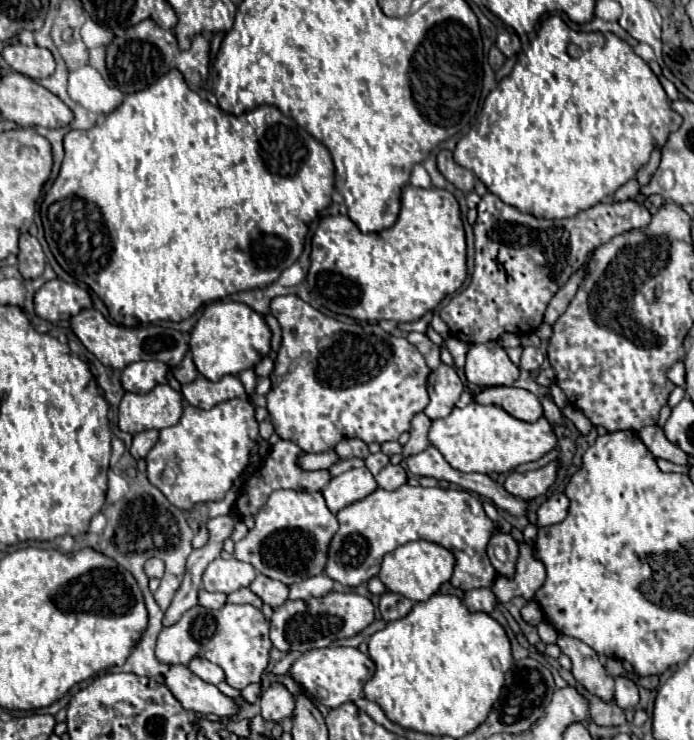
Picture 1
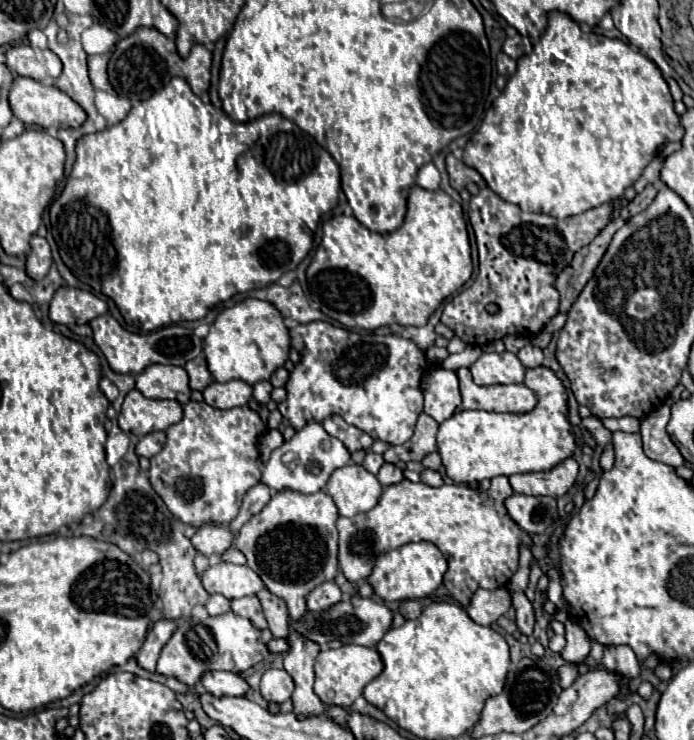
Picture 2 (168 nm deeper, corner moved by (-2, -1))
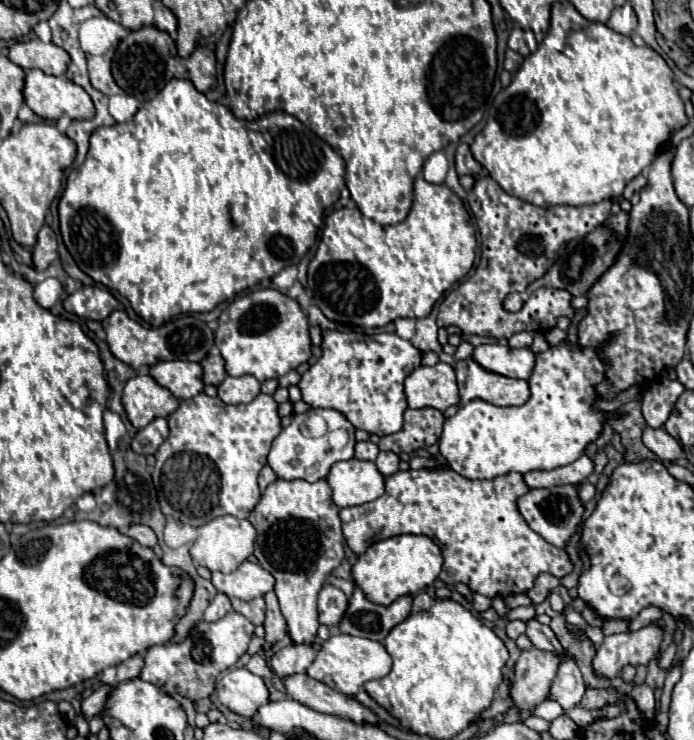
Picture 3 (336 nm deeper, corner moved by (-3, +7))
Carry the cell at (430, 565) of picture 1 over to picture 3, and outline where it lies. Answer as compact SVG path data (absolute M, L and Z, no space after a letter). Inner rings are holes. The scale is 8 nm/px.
M402 534L388 540L374 542L366 554L362 554L354 568L352 578L364 594L382 606L392 604L396 598L406 594L418 594L424 588L428 588L442 570L442 552L438 544L434 544L428 536L414 536L414 534Z

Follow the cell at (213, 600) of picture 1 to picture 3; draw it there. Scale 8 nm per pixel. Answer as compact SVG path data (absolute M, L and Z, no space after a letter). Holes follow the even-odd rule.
M218 592L216 598L210 602L210 606L206 608L206 614L204 614L204 620L208 622L214 622L214 620L220 620L224 614L228 614L232 610L232 604L228 600L226 594Z

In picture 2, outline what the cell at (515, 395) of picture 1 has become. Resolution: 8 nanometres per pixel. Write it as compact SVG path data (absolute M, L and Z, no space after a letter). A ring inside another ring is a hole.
M469 368L457 370L459 388L465 410L491 410L491 412L531 412L537 404L537 396L525 384L497 384L479 386L473 382Z

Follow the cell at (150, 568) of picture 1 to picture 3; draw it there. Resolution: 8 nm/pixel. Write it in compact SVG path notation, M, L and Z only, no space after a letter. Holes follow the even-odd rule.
M134 524L128 528L128 536L134 538L138 544L142 546L148 546L148 548L154 548L156 546L156 534L148 528L148 526L142 526L142 524Z

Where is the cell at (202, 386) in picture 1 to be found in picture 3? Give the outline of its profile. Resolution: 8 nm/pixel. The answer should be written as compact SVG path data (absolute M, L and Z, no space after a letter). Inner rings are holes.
M226 376L224 382L218 386L218 398L226 404L240 404L250 402L260 394L260 382L254 376Z

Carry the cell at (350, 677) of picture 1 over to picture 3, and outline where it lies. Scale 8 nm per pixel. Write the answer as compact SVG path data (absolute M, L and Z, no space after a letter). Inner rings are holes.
M332 634L326 642L322 642L316 660L310 664L306 674L330 686L336 692L342 692L346 696L356 696L356 692L362 688L364 682L374 678L384 678L390 672L390 668L392 668L392 658L380 642L368 638L356 638L350 634Z

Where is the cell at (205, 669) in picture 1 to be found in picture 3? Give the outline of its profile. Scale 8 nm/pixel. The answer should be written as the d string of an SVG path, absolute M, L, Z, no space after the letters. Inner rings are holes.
M244 666L226 672L216 682L216 694L224 706L244 718L252 718L258 706L268 702L268 688L264 680Z

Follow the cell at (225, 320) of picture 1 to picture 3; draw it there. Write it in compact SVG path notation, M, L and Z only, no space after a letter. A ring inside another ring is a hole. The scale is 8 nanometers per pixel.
M272 288L258 290L258 292L236 298L218 318L216 346L218 346L220 354L224 356L228 376L250 374L250 376L258 378L260 382L270 380L270 378L280 378L310 358L310 344L312 342L310 342L310 334L308 334L306 314L300 310L300 306L292 298L288 298L286 294L272 290Z

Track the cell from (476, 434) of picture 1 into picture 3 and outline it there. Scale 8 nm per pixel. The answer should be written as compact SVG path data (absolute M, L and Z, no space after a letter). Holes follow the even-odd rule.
M566 344L552 346L546 352L536 354L536 366L530 376L530 400L522 406L494 406L484 400L472 400L460 410L446 418L444 432L438 440L440 454L446 458L446 464L464 478L496 478L508 472L532 472L532 470L552 470L566 466L584 454L588 442L596 440L602 432L602 422L606 420L604 412L592 408L596 400L594 386L604 380L606 364L590 348L570 348Z

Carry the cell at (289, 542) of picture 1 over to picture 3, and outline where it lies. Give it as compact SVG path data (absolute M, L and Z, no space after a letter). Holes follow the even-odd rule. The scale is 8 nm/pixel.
M276 480L262 492L262 498L250 512L248 520L258 532L254 556L258 558L258 564L276 578L274 592L292 642L316 644L320 626L316 596L326 578L344 558L338 506L332 502L328 482L318 480L310 484L306 480Z

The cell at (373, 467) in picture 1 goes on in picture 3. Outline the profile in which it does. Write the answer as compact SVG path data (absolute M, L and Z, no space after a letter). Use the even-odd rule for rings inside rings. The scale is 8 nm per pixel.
M358 442L356 444L356 458L358 460L374 460L376 456L378 456L378 446L376 444L372 444L372 442Z

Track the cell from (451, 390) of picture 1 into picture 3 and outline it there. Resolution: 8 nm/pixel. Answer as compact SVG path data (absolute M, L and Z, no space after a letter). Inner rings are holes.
M438 362L436 366L418 366L406 380L404 380L404 390L408 398L410 408L436 408L444 412L448 406L458 404L458 386L456 386L456 374L450 364Z

